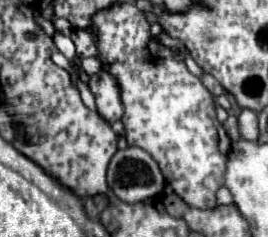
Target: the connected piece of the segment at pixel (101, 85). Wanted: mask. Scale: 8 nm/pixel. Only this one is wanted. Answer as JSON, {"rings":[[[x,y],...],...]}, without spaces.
{"rings":[[[100,71],[96,75],[90,75],[88,89],[92,91],[92,95],[96,99],[96,109],[102,119],[106,119],[106,121],[122,119],[124,109],[122,109],[122,101],[120,101],[120,89],[118,89],[116,79],[110,73]]]}

